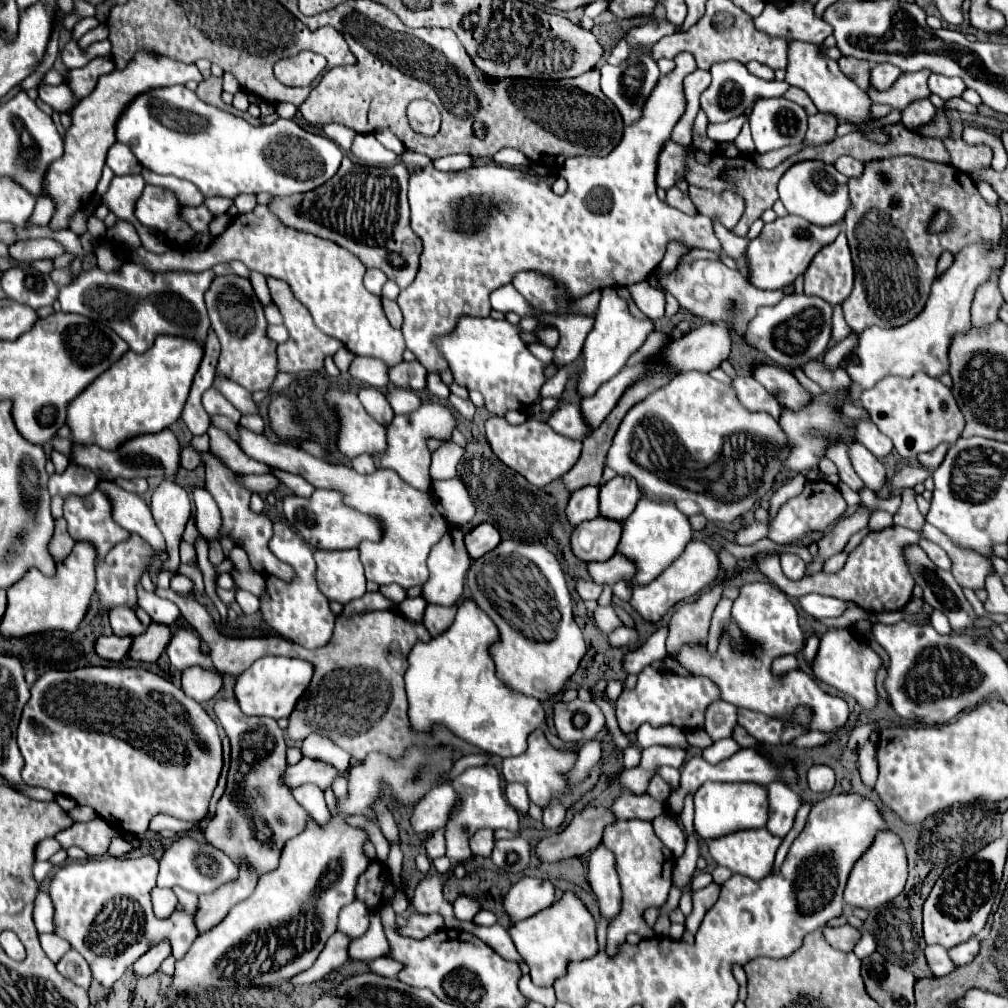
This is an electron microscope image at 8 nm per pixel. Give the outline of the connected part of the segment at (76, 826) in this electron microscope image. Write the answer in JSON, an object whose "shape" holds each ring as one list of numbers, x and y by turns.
{"shape":[[97,817,89,823,75,821,71,827,61,831,55,839,63,845,63,849,69,849,75,845,75,847,81,847,87,855,95,857,95,855,107,853,109,841,113,837,119,837,119,831,115,827,111,827,107,821]]}

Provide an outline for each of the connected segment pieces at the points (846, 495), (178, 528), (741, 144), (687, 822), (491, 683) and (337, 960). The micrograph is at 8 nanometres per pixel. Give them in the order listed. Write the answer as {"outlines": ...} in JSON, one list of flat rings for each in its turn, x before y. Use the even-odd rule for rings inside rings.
{"outlines":[[[839,483,837,487,839,487,839,491,843,493,843,499,847,501,847,505,849,505,849,507,857,507,857,505,861,505,859,495,857,495,857,493,855,493,851,487,847,487,845,483]],[[165,479,153,493,151,511,153,511,153,519,157,527,161,529,165,537,165,547,167,547,165,551,169,555,165,569,177,569,179,567,179,543,183,539,183,531,191,515,189,493,177,483]],[[747,123,743,125,741,133,737,135,737,139,735,139,735,145,739,147,739,151,741,151,743,155,753,155,753,153,755,153,755,145,753,145,751,131,749,131,749,125,747,125]],[[689,793,689,795,686,796,684,801,683,811,680,814,680,821,683,825,684,831,687,836,695,835,698,837,693,825,693,819,694,819,693,798,694,798,694,794,692,793]],[[473,599,459,603,455,621,443,635,427,643,415,643,407,661,405,689,409,697,409,719,413,729,429,731,435,723,449,727,457,737,499,757,521,755,527,749,527,737,539,729,557,749,578,748,574,743,554,736,546,723,543,707,537,699,509,691,497,677,489,647,501,639,499,629]],[[337,931,337,933,331,935,331,939,327,941,325,949,321,951,321,955,319,955,317,961,313,963,313,967,309,967,307,971,295,975,291,981,297,983,297,985,309,985,309,983,325,977,329,971,337,969,339,965,343,965,343,963,349,959,349,953,347,953,349,943,351,943,349,935]]]}

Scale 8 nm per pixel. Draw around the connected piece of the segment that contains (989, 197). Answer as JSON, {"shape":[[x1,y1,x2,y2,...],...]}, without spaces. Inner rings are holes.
{"shape":[[979,181,979,183,977,183,977,189,979,189,979,193,983,195,983,199,985,199,987,203,997,205,999,195,995,195,995,189,993,189,993,187,991,187,987,181]]}

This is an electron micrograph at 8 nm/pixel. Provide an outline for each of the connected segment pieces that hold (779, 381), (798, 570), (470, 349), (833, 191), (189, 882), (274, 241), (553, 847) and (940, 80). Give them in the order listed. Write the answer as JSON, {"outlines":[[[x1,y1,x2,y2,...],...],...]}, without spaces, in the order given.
{"outlines":[[[757,365,753,371,753,377,771,395,777,397,779,405,783,405,789,411,799,411,813,401,813,395,785,369,769,367,769,365]],[[783,553,783,555,781,555,781,569,783,569,783,573,785,573,789,579,797,581,797,579,801,579,803,573,805,573,805,563,803,563,803,559,801,559,799,555]],[[463,315,451,335,435,339,435,347,447,359,453,379,467,389,477,389,485,397,485,407,499,417,507,411,527,411,539,397,539,389,545,383,545,365,535,359,527,345,519,337,519,327,511,325,507,319,495,321,491,317]],[[801,161,795,163,779,181,779,199,791,215,799,215,813,225,835,225,845,219,847,209,851,207,847,177,839,173,833,165,823,161]],[[189,835,177,837,169,847,165,847,165,853,159,861,159,873,157,877,157,887,175,887,179,885,185,891,203,895,203,893,211,893,217,887,225,885,227,881,233,881,237,877,237,865,231,861,229,855,225,855,223,851,219,851,217,847,205,843,201,845,199,841,195,841]],[[255,207,255,211,247,215,239,215,227,227,223,235,219,235,213,247,205,251,175,251,169,249,165,253,151,253,145,247,139,247,131,253,133,263,143,263,147,269,155,273,163,271,203,271,211,269,219,263,241,261,251,271,257,271,265,277,283,279,293,289,295,297,309,309,315,325,345,343,345,347,355,355,377,357,385,361,389,367,403,361,405,343,401,331,395,331,387,321,381,297,371,295,363,285,365,265,351,255,347,249,315,237,305,231,295,231,279,223,279,219,269,211,269,207]],[[585,807,581,813,573,817,573,821,561,833,541,839,535,845,535,853,545,863,581,857,601,843,603,829,613,821,615,817,609,809]],[[933,73,929,77,929,89,931,89,931,93,949,101,953,97,961,97,967,87,965,87,963,79,959,79,959,77,945,77,945,75,935,75]]]}

